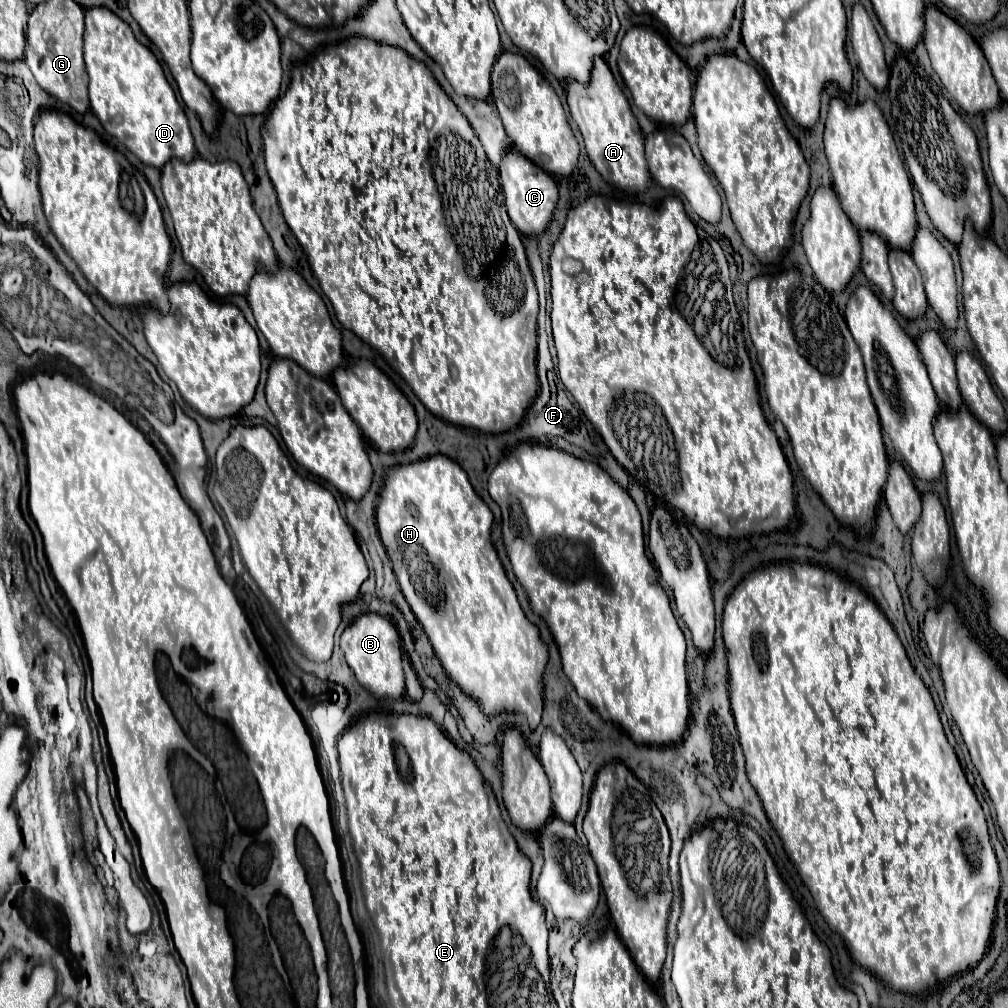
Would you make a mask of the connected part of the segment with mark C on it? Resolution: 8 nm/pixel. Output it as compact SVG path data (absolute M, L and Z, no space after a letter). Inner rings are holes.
M516 150L506 152L498 170L500 170L500 186L504 190L506 210L508 210L512 224L522 234L542 234L558 204L558 188L552 176Z

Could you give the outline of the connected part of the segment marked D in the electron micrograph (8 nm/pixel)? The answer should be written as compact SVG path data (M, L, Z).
M112 16L110 22L104 18L100 28L90 22L88 32L94 32L86 36L84 52L89 77L89 101L104 130L118 138L148 166L162 168L162 164L172 158L190 162L196 156L196 148L188 118L178 104L178 98L170 88L156 56L136 40L130 26L120 22L120 18L118 22L114 22Z

